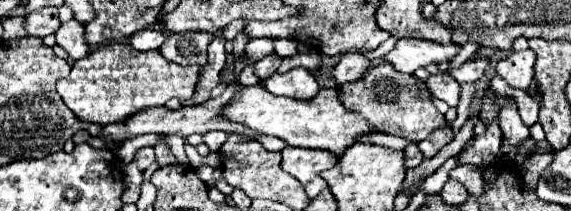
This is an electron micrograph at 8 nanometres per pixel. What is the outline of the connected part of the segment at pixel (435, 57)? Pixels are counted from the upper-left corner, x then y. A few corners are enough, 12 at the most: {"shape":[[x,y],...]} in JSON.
{"shape":[[398,39],[384,57],[400,73],[456,57],[460,45]]}

